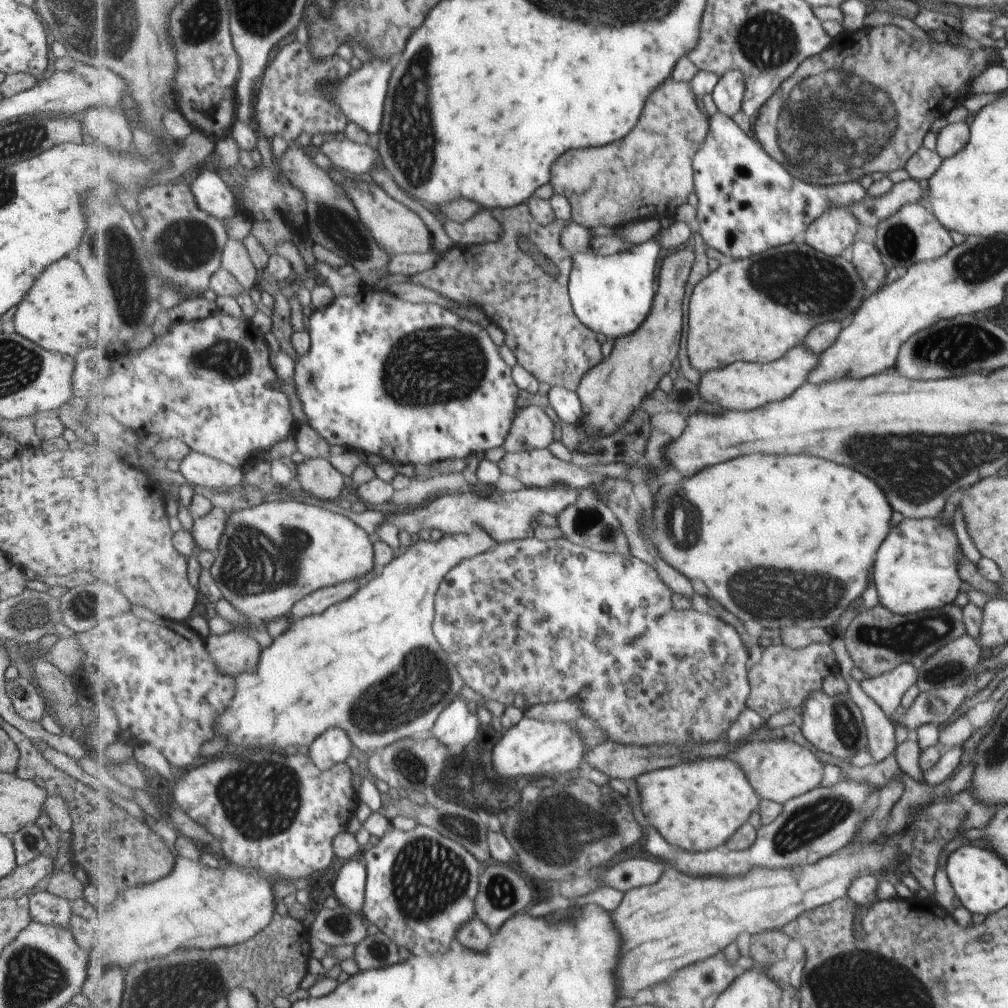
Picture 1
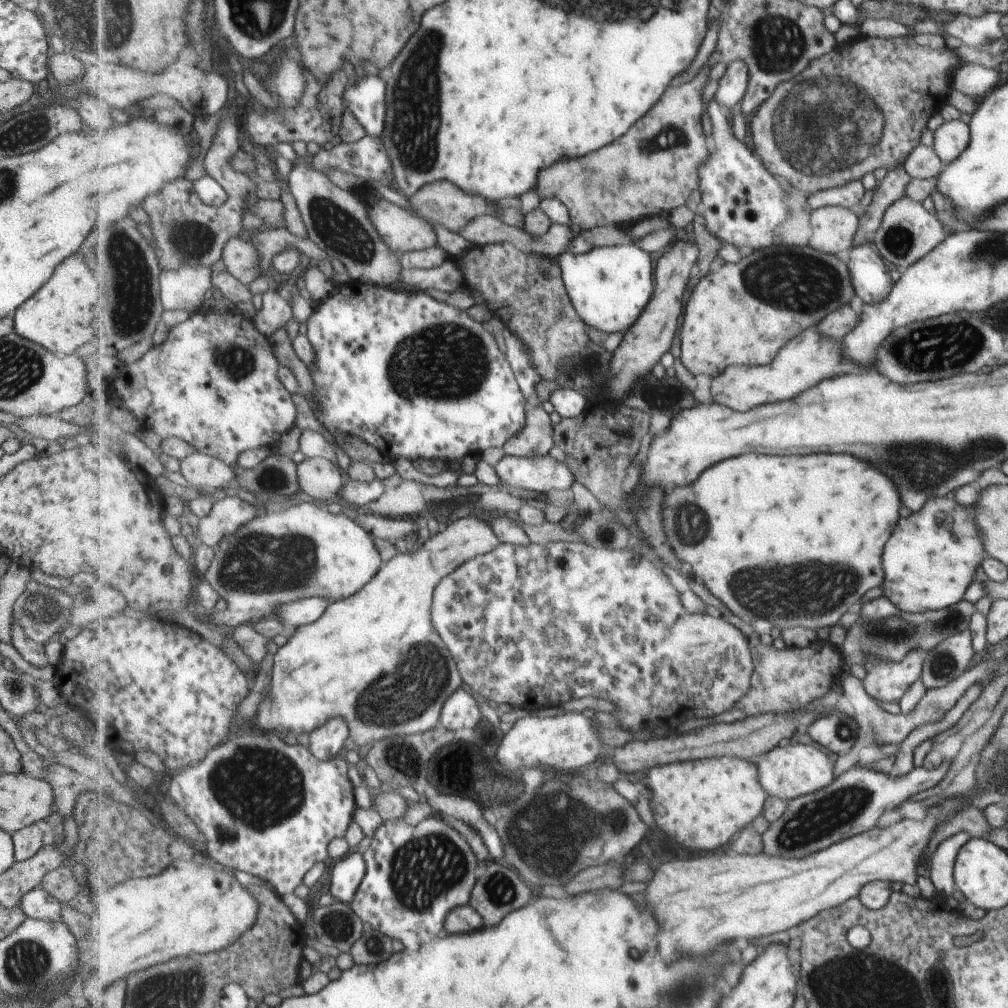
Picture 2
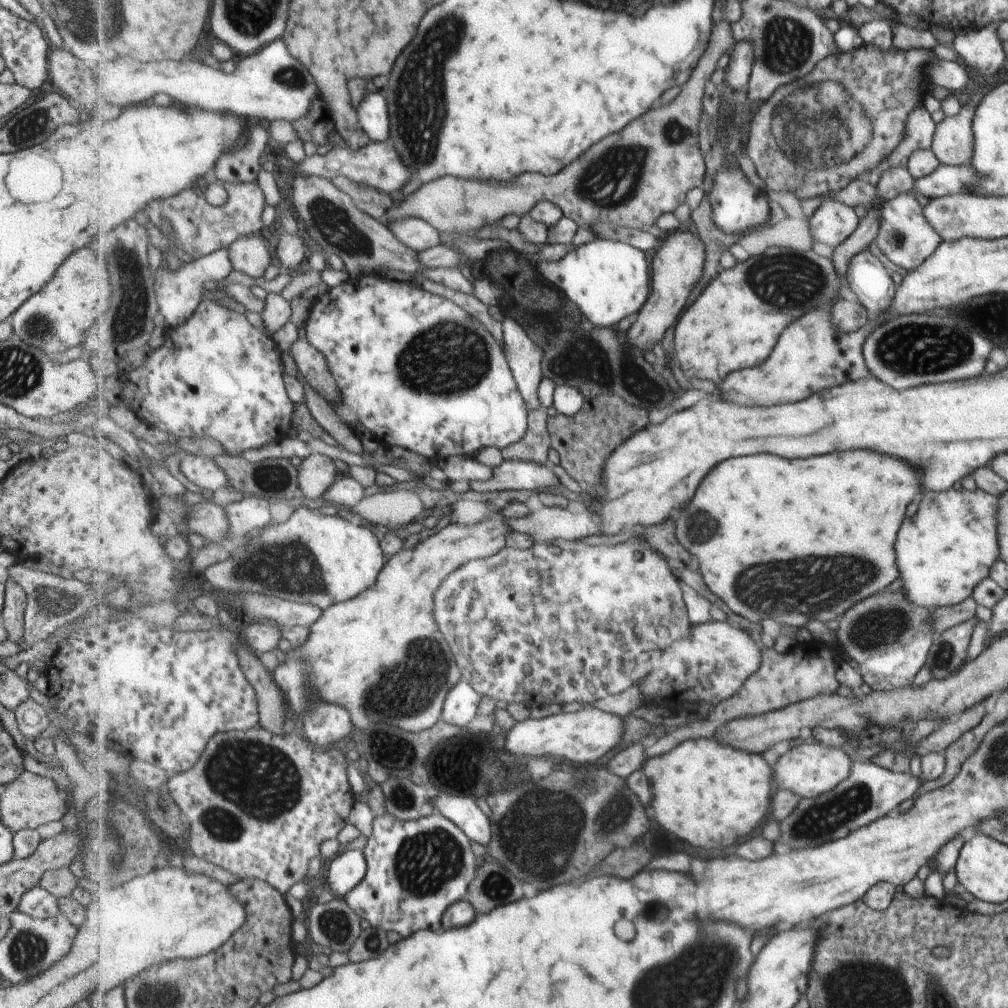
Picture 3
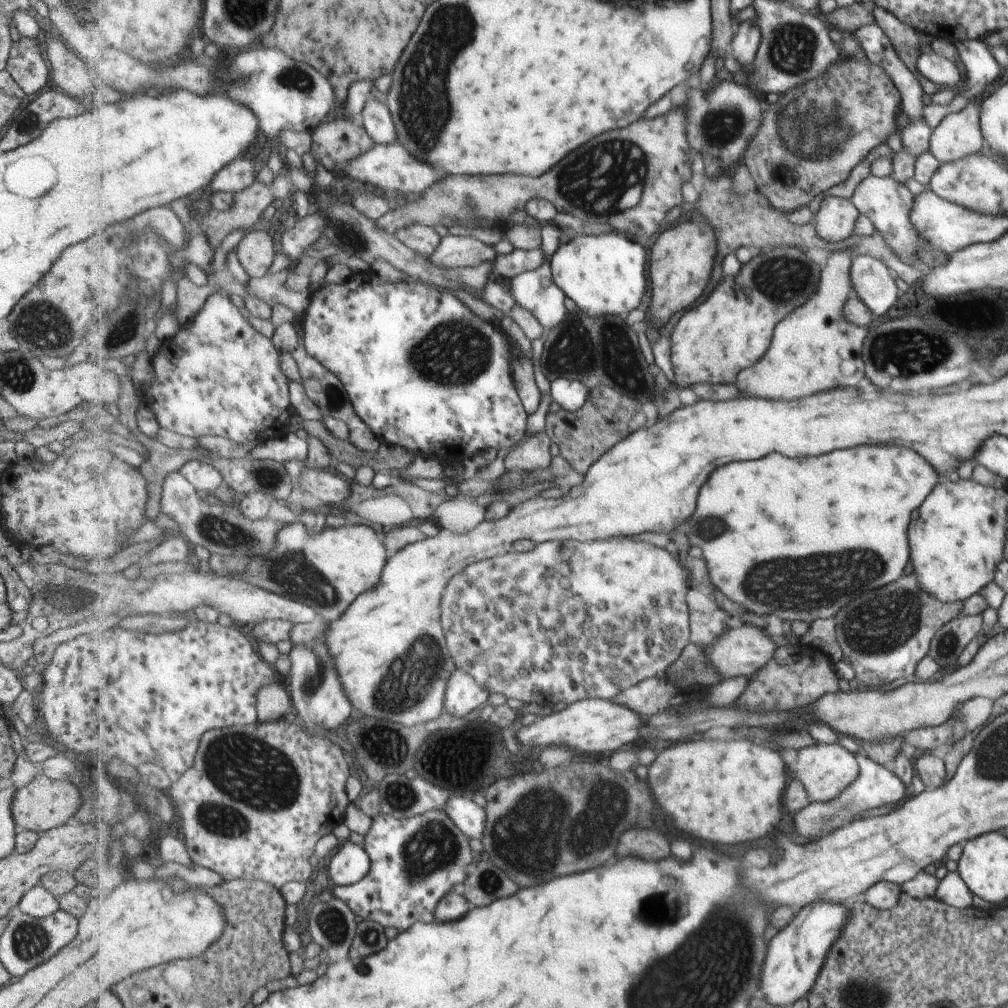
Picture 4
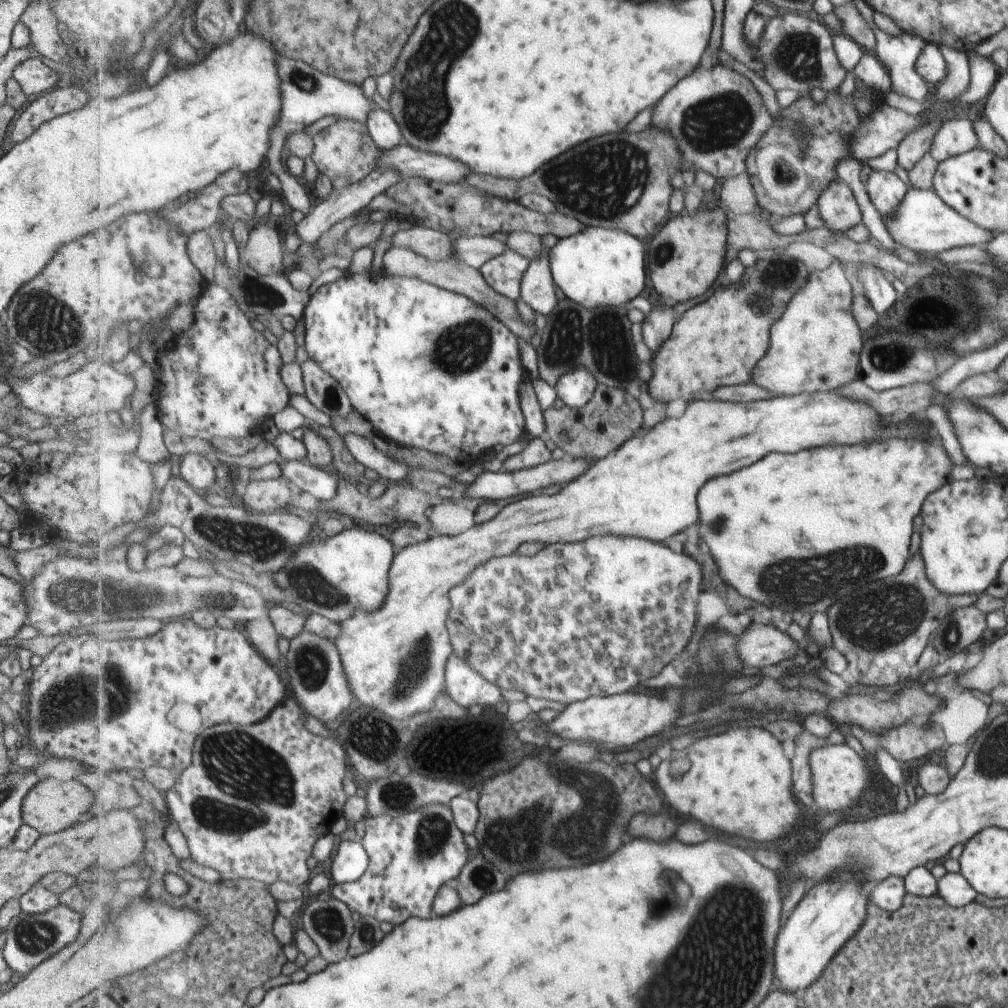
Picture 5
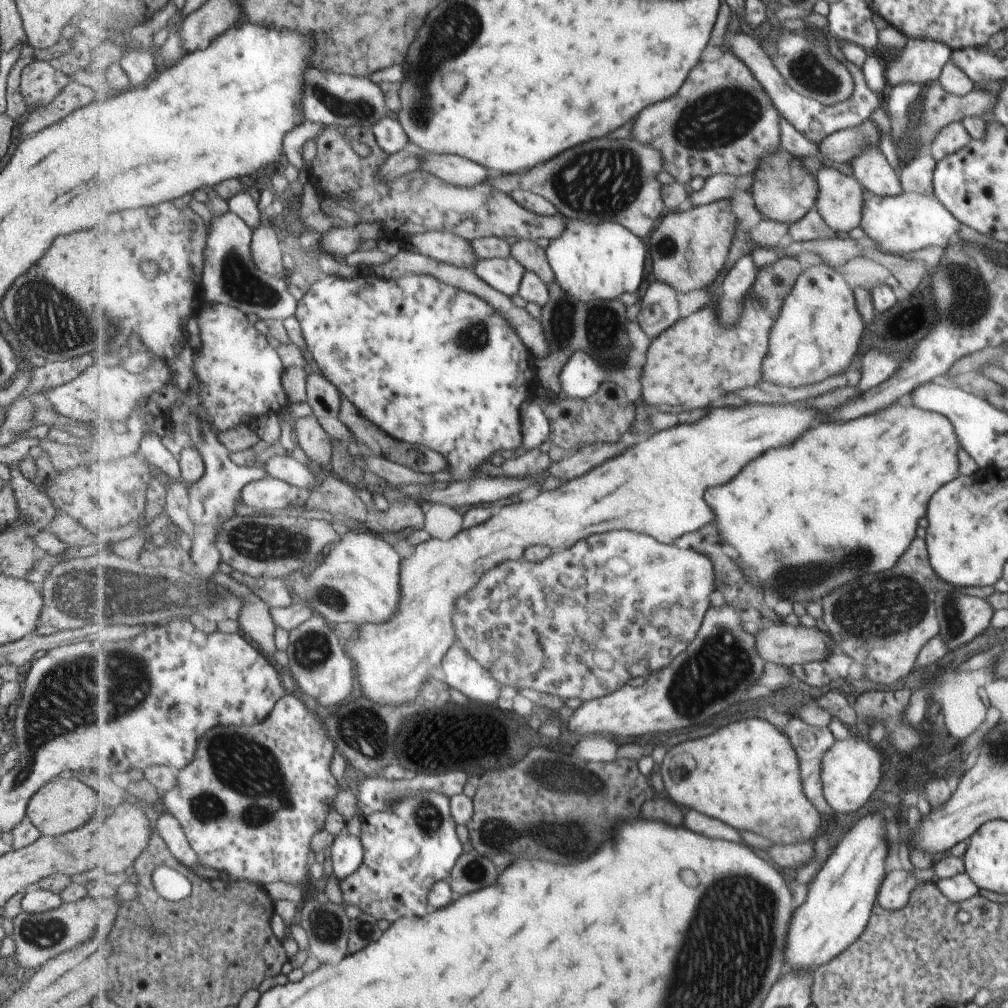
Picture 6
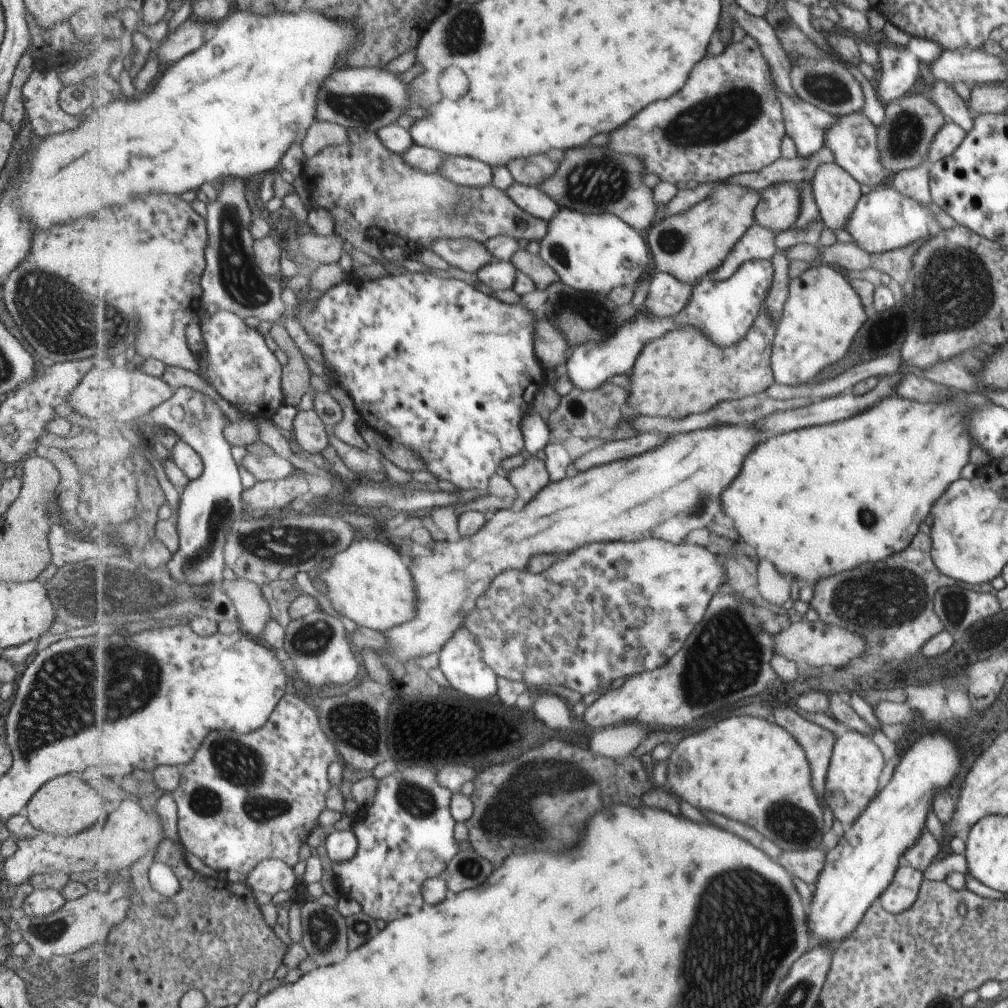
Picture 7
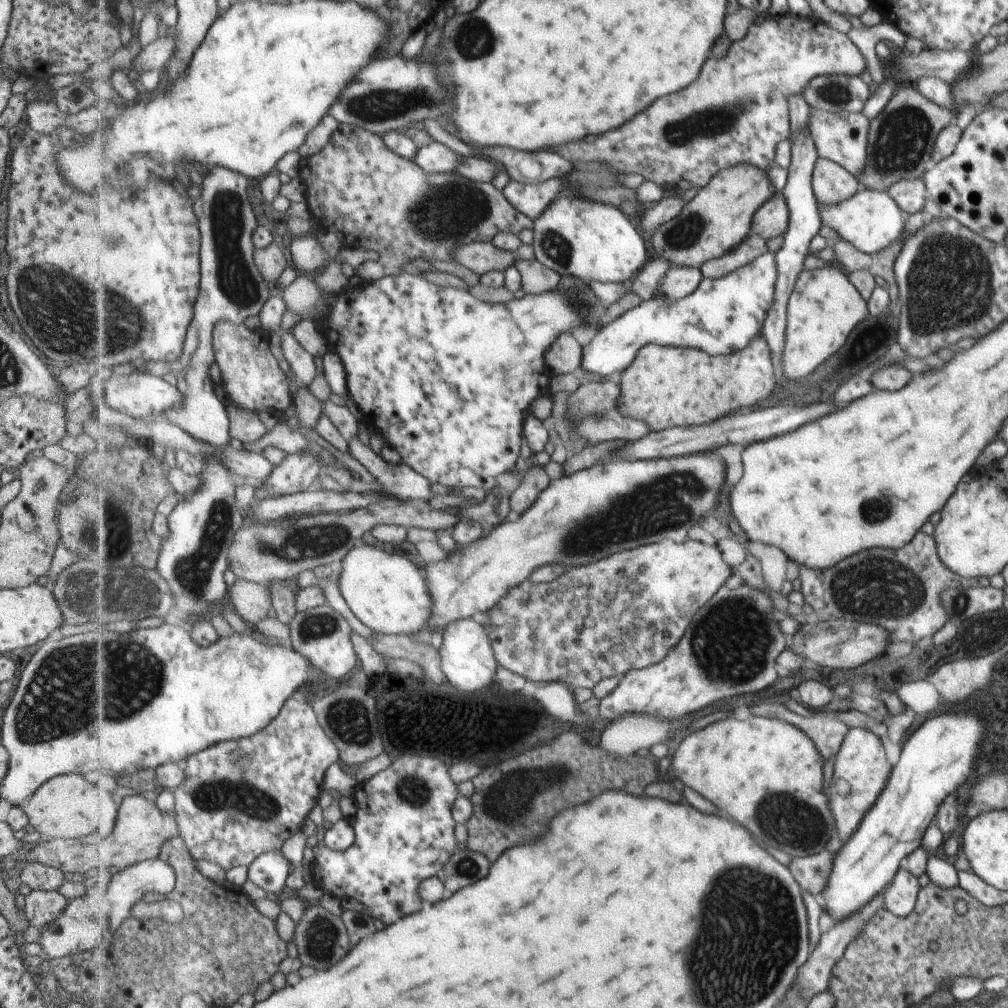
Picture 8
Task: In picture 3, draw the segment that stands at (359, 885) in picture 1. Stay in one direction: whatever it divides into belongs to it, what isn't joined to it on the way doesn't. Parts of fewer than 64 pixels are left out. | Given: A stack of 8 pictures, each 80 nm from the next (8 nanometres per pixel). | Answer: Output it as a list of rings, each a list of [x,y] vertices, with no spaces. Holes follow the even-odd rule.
[[[353,849],[338,854],[324,871],[324,875],[334,896],[345,898],[364,878],[368,862],[364,851]]]

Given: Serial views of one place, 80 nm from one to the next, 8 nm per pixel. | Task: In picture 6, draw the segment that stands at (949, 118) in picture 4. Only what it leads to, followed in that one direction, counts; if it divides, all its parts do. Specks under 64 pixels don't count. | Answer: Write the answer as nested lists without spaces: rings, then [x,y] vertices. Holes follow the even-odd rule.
[[[957,121],[941,127],[930,142],[928,149],[930,150],[932,159],[936,163],[943,157],[957,152],[957,150],[967,144],[969,139],[970,136],[967,134],[967,131]]]

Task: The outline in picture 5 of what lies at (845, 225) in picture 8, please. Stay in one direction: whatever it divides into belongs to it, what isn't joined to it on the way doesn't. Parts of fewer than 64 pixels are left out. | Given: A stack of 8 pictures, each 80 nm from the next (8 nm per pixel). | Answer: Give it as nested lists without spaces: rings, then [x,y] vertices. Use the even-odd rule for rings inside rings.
[[[909,188],[895,206],[894,213],[885,218],[881,217],[881,220],[893,244],[917,253],[921,251],[938,253],[964,244],[983,246],[993,237],[987,229],[955,212],[932,189]]]

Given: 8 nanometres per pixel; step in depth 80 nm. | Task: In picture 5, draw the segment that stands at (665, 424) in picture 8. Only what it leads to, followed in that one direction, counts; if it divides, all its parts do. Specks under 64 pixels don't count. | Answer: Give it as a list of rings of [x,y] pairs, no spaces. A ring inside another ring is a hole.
[[[785,251],[774,252],[770,258],[760,258],[755,265],[746,268],[742,283],[729,285],[724,290],[713,293],[712,296],[697,304],[683,314],[675,324],[672,335],[667,342],[658,348],[652,358],[652,376],[647,382],[650,396],[659,402],[675,402],[685,400],[693,402],[701,392],[720,391],[726,386],[748,383],[752,380],[754,368],[759,359],[769,350],[769,330],[779,318],[791,295],[806,283],[808,277],[806,265],[795,260]]]

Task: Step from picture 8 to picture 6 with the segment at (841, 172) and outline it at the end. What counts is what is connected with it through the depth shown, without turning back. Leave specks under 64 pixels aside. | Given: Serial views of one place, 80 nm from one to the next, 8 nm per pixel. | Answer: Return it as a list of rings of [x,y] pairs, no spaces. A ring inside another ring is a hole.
[[[829,166],[818,170],[814,180],[817,194],[813,209],[823,222],[835,233],[849,232],[858,226],[863,188],[855,178]]]

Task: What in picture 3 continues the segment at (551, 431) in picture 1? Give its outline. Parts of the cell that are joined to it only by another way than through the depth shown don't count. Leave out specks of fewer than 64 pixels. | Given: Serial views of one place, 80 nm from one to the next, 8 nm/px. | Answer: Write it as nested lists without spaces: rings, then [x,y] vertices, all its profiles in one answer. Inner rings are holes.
[[[530,411],[529,427],[525,438],[516,445],[502,450],[505,461],[525,461],[547,465],[549,463],[549,448],[551,448],[551,434],[547,428],[549,418],[540,411]]]

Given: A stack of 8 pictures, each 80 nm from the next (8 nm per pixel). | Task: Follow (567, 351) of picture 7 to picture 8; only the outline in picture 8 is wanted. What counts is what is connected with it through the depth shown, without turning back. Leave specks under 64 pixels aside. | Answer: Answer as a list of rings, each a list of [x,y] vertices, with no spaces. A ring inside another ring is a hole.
[[[562,334],[550,351],[546,352],[546,361],[553,375],[576,374],[582,368],[584,346],[573,334]]]

